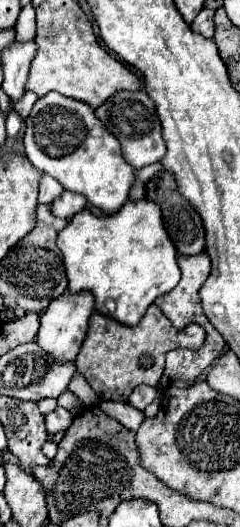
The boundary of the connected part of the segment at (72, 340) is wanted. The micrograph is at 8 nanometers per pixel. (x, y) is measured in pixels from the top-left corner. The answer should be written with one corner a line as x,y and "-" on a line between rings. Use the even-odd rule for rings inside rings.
86,291
86,293
78,293
78,295
70,295
64,293
62,297
54,299
46,313
40,317
40,329
36,335
36,343
58,363
66,363
66,361
74,361
80,345
86,337
86,327
88,327
88,319
94,311
94,297

